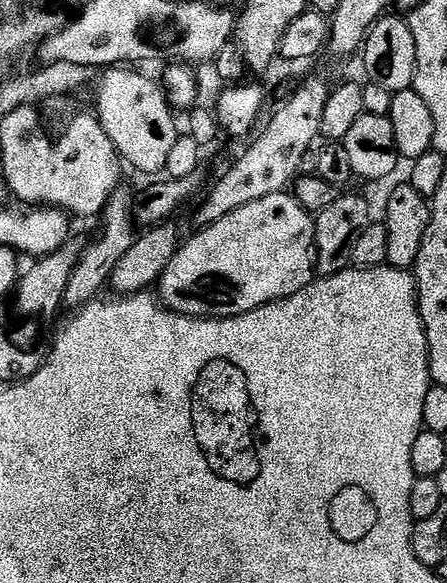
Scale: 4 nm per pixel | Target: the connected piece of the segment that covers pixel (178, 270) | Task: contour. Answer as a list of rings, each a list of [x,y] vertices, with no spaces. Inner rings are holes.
[[[290,192],[265,195],[265,199],[257,199],[257,203],[245,203],[245,207],[229,211],[225,219],[217,219],[217,223],[202,226],[195,232],[199,233],[180,244],[177,255],[173,255],[169,267],[165,267],[163,276],[157,282],[159,300],[187,317],[236,317],[279,301],[282,297],[297,295],[297,291],[309,287],[316,280],[313,256],[315,217]]]

